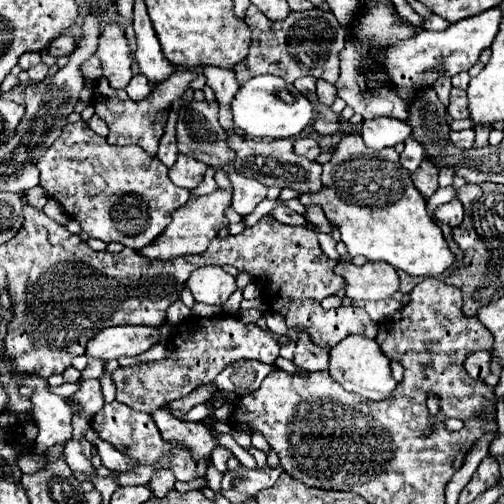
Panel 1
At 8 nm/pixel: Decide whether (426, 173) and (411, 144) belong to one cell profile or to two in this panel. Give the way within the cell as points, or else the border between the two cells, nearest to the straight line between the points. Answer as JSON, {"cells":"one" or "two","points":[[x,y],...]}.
{"cells":"two","points":[[411,173],[415,172],[415,170],[419,168],[419,164],[421,164],[425,154]]}

